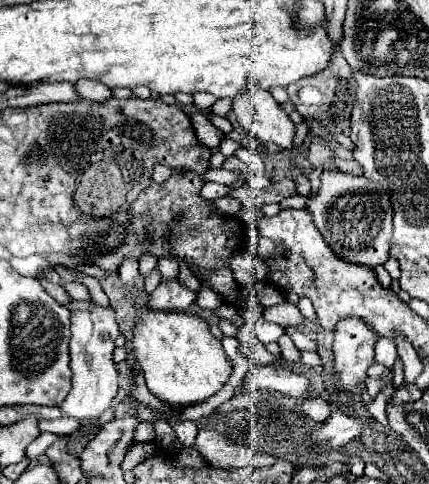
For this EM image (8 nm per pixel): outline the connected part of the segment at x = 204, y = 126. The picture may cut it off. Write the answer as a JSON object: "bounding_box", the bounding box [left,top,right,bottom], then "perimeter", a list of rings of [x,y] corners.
{"bounding_box":[191,112,223,148],"perimeter":[[[195,112],[195,114],[191,116],[191,124],[193,124],[193,130],[195,130],[197,140],[199,140],[203,146],[207,146],[207,148],[217,148],[219,142],[223,140],[223,134],[207,120],[205,114]]]}

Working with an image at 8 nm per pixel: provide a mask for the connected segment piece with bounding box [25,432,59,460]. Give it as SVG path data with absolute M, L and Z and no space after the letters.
M43 432L39 438L35 438L35 440L33 440L33 442L27 446L25 454L27 454L31 460L35 460L37 456L45 454L47 446L49 446L49 444L53 444L57 438L59 438L57 434L51 434L51 432Z

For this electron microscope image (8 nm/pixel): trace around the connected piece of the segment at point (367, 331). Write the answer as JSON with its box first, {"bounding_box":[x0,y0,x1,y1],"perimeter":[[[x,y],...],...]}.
{"bounding_box":[335,318,377,394],"perimeter":[[[345,318],[335,326],[335,378],[351,390],[351,394],[361,394],[359,380],[367,378],[365,370],[373,362],[377,340],[377,332],[373,332],[365,320]]]}

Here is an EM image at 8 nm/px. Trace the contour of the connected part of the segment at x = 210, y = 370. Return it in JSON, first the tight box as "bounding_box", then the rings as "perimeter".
{"bounding_box":[131,304,233,406],"perimeter":[[[145,304],[139,306],[131,344],[135,360],[145,372],[151,394],[173,406],[205,402],[225,386],[233,372],[231,360],[227,358],[221,340],[211,334],[207,320],[191,312],[167,312],[153,310]]]}

